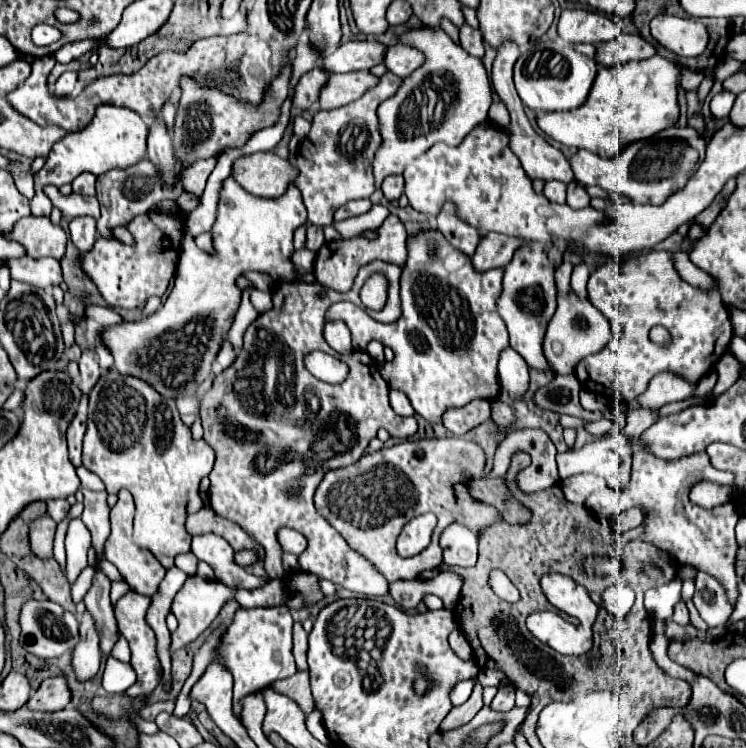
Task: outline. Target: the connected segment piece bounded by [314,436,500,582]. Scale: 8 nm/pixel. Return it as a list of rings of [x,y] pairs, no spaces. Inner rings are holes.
[[[456,436],[442,440],[404,440],[392,448],[364,454],[356,464],[326,472],[316,490],[314,504],[318,514],[324,514],[348,546],[366,556],[372,566],[388,578],[388,582],[412,580],[424,570],[434,570],[442,564],[438,538],[448,524],[460,522],[478,534],[490,522],[500,520],[500,512],[494,506],[478,502],[470,496],[466,480],[460,474],[462,470],[468,470],[472,478],[482,478],[482,468],[484,452],[474,442],[466,442]],[[426,512],[432,512],[438,518],[432,544],[414,558],[400,558],[396,552],[398,532],[414,516]]]

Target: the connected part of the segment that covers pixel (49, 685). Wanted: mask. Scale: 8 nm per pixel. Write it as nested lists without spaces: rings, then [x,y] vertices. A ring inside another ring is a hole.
[[[64,676],[48,678],[46,682],[42,682],[40,688],[26,702],[30,710],[40,710],[40,712],[56,712],[66,708],[68,704],[70,704],[70,690],[66,686]]]

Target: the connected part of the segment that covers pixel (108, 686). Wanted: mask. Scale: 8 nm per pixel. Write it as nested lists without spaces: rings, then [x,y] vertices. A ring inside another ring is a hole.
[[[110,654],[106,660],[106,670],[104,670],[104,678],[102,678],[104,690],[110,694],[124,694],[126,688],[130,688],[130,684],[134,684],[134,682],[136,682],[134,668],[130,664],[116,660]]]

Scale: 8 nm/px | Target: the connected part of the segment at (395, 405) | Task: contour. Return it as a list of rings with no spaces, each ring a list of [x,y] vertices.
[[[390,390],[390,406],[398,416],[414,416],[414,408],[410,406],[406,394],[400,394],[398,390]]]

